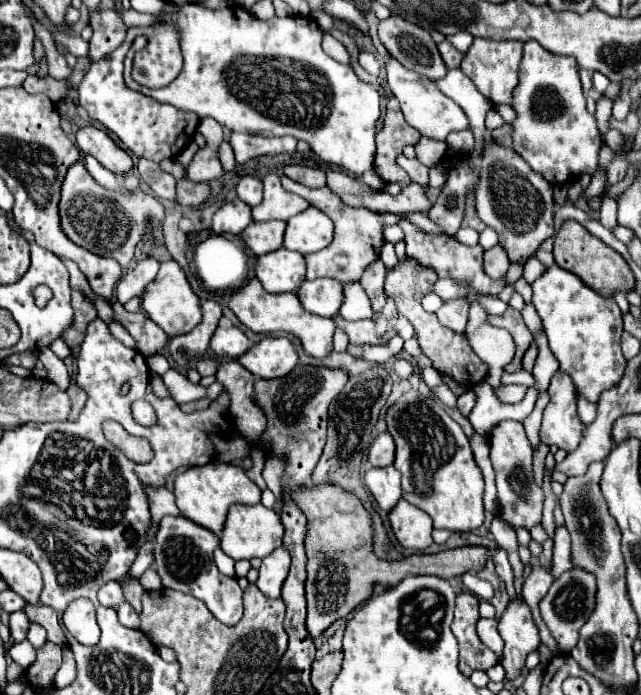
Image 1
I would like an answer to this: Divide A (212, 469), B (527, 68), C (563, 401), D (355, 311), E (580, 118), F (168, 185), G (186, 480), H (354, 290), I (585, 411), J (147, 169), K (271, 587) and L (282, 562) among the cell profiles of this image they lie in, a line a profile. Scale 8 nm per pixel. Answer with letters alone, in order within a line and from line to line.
A G
B E
C
D H
F J
I
K L

